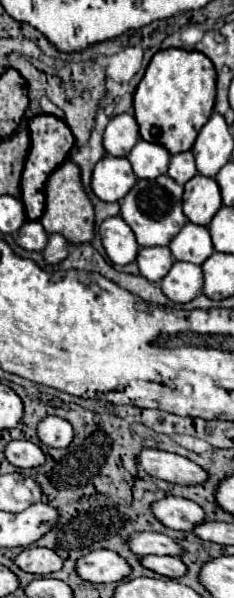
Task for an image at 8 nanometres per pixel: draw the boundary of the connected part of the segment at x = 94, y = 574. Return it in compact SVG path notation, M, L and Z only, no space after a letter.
M93 550L75 562L75 572L85 582L119 582L129 576L131 568L111 550Z

